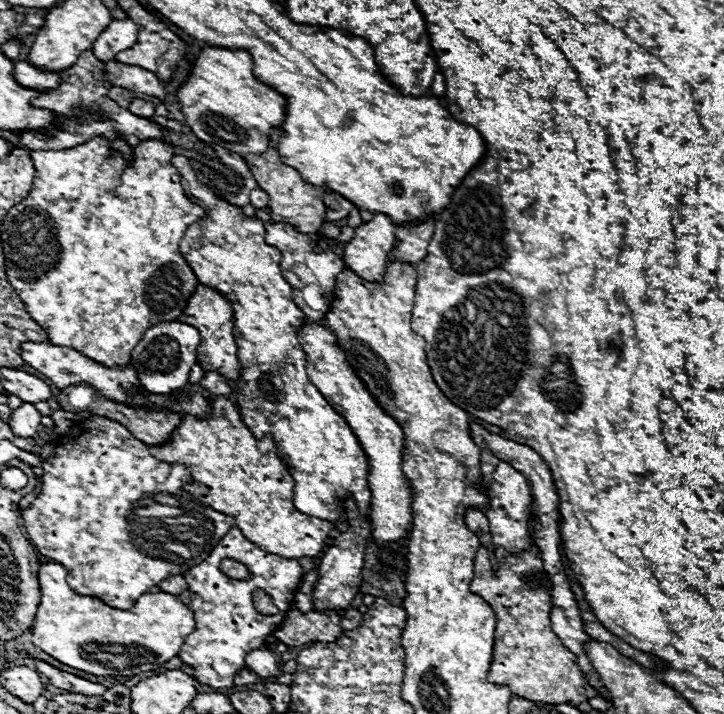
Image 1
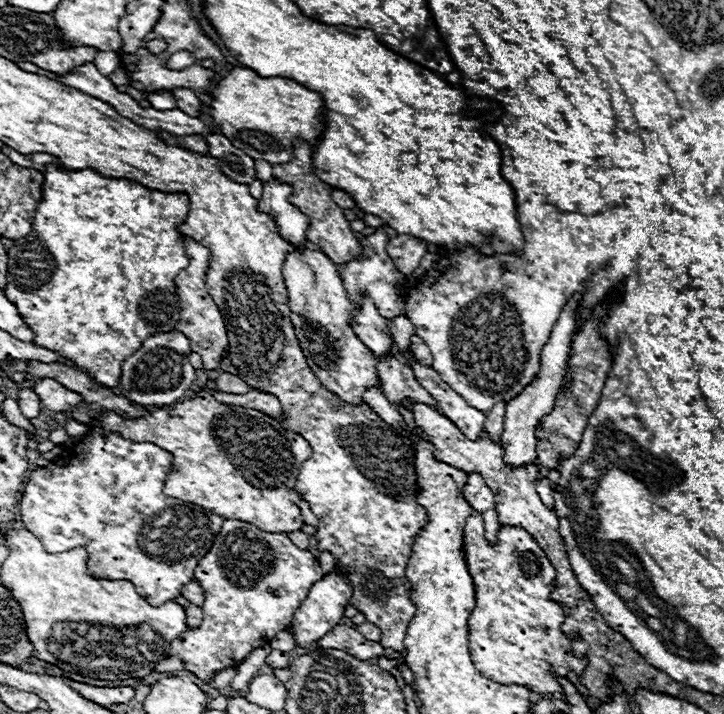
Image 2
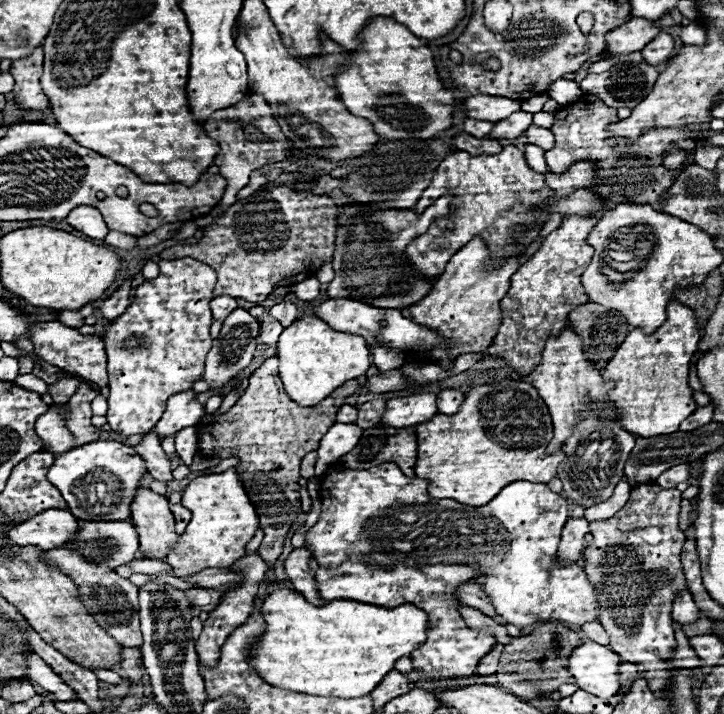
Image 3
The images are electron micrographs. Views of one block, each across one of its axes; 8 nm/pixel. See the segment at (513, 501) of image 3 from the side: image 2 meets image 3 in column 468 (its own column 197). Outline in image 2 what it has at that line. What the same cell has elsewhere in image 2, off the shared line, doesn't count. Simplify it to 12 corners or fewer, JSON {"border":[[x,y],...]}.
{"border":[[100,426],[30,472],[24,526],[152,606],[222,516],[162,492],[170,452]]}

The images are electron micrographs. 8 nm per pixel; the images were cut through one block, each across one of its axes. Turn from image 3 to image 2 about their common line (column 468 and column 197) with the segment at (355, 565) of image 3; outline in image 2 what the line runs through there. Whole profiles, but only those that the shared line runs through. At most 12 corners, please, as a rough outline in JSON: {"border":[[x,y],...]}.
{"border":[[224,520],[204,620],[168,646],[206,682],[288,630],[322,572],[286,532]]}

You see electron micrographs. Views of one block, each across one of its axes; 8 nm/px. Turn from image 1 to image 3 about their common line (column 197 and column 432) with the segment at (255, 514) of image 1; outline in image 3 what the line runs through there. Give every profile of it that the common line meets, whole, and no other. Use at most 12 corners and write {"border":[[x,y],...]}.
{"border":[[474,386],[416,426],[430,496],[488,504],[566,458],[536,388]]}

